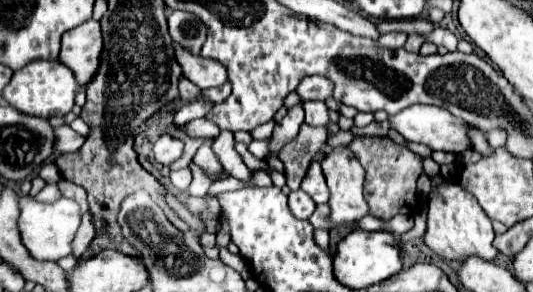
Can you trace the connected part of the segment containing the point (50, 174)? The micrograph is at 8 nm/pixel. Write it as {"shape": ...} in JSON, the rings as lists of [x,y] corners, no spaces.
{"shape":[[[48,161],[48,163],[40,169],[40,177],[42,177],[46,183],[58,183],[58,181],[62,179],[58,167],[56,167],[52,161]]]}

